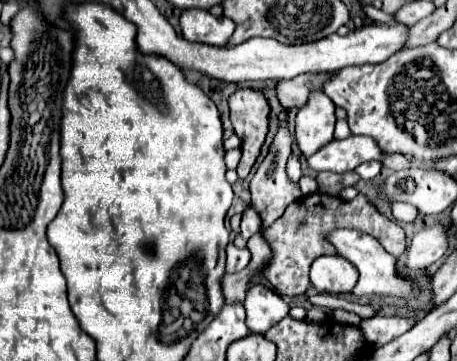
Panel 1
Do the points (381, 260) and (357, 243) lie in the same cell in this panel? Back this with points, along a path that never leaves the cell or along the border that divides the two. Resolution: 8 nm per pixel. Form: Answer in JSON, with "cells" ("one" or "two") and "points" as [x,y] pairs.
{"cells":"one","points":[[377,254]]}

